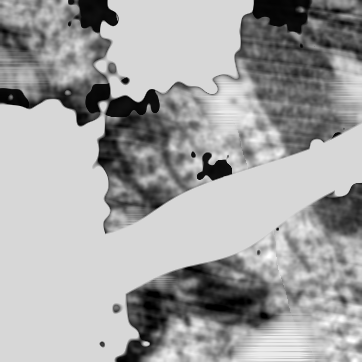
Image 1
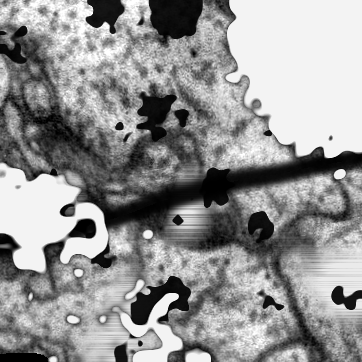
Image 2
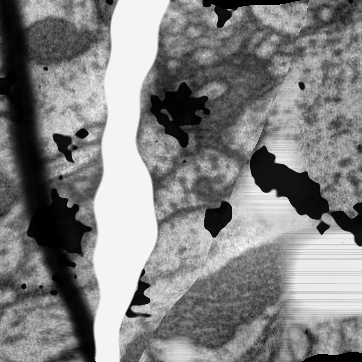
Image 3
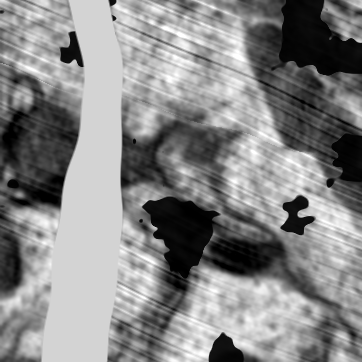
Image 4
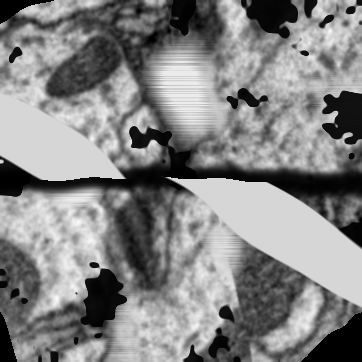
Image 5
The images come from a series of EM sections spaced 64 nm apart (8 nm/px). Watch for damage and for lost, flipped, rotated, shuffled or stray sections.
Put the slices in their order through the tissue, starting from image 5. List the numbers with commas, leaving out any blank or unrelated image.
5, 1, 4, 3, 2

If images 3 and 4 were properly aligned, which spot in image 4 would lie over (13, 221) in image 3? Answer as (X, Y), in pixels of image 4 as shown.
(264, 350)

